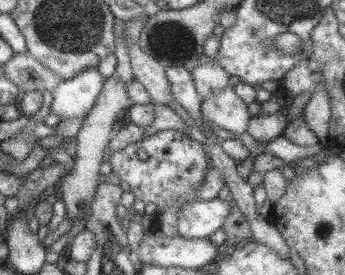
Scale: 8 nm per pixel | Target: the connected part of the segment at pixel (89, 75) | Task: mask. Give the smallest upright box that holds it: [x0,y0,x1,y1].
[50,67,104,119]

